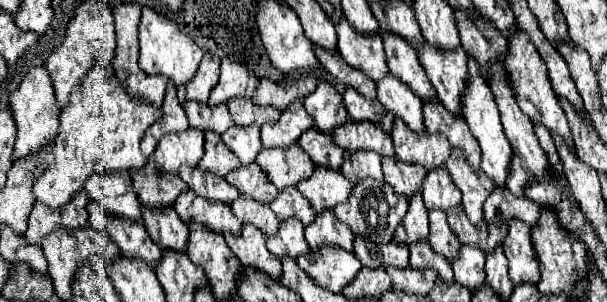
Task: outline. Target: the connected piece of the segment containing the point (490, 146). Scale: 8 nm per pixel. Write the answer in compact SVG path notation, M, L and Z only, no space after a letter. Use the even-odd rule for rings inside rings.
M467 55L467 85L461 97L463 103L463 117L467 121L467 125L471 127L471 133L475 135L475 139L481 145L481 169L495 181L495 185L505 187L505 179L507 179L507 165L511 163L511 145L507 145L507 137L503 133L501 121L499 121L499 109L495 105L493 93L485 81L485 77L481 75L479 63Z

